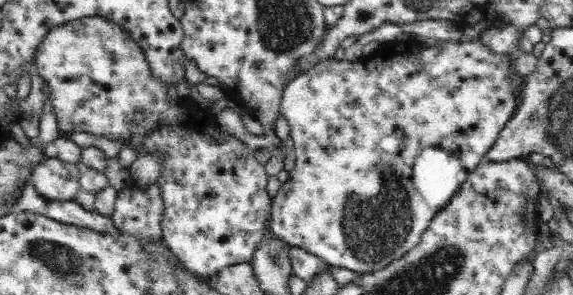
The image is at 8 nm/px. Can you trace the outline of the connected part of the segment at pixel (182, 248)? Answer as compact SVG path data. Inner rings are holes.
M87 16L84 19L76 19L60 26L50 29L42 43L38 46L35 53L35 63L37 64L39 75L47 82L49 88L49 99L52 103L57 125L60 130L67 134L77 132L90 132L96 136L106 136L112 140L117 140L123 146L133 148L137 155L148 154L148 152L157 152L161 158L161 173L158 177L158 185L164 203L164 212L162 215L161 229L162 239L167 248L174 253L180 263L192 274L200 274L203 277L212 277L220 272L223 268L233 264L242 262L250 263L251 257L254 256L254 250L258 248L262 238L264 238L264 220L266 220L266 212L270 209L270 199L268 198L267 175L265 166L256 159L257 150L249 148L244 141L224 132L215 121L215 117L211 114L210 108L202 108L194 103L190 97L170 97L168 88L163 86L162 82L157 82L151 78L150 70L147 70L146 57L139 45L131 39L130 34L116 24L114 21L101 16Z

